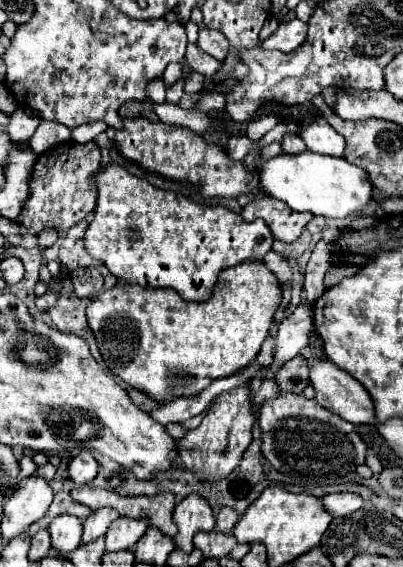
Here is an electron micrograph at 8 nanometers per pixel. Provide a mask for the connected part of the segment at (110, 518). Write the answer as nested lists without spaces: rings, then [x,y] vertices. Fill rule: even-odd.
[[[103,507],[97,511],[91,511],[91,515],[85,519],[85,529],[83,529],[83,543],[91,543],[97,537],[103,537],[109,529],[109,525],[119,517],[115,509]]]

